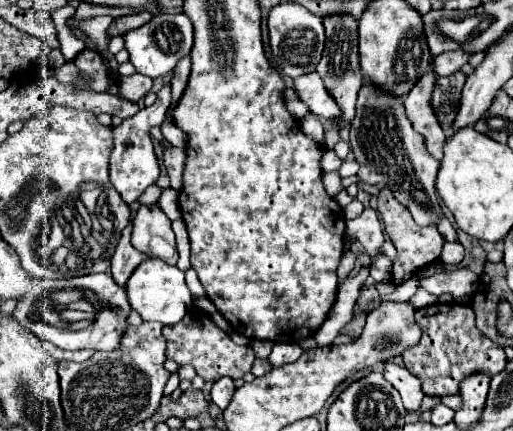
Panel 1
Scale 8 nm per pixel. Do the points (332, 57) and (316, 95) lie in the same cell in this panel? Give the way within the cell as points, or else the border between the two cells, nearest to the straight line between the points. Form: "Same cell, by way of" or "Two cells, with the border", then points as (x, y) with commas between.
Two cells, with the border (315, 72), (319, 74), (319, 77), (323, 80), (324, 88), (329, 92), (329, 95), (333, 96), (338, 108), (341, 110), (340, 118), (333, 120)

